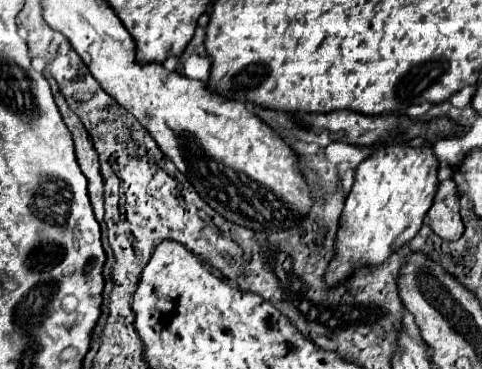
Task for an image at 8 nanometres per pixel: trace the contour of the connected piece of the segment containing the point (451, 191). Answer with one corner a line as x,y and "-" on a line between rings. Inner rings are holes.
446,179
438,185
438,193
428,211
428,225
444,241
456,241
462,237
464,225
460,219
460,203
452,179

